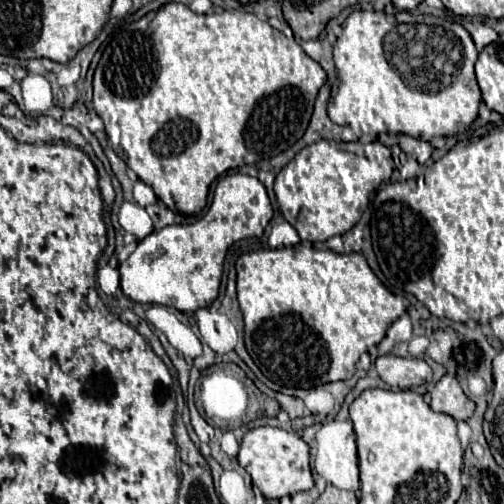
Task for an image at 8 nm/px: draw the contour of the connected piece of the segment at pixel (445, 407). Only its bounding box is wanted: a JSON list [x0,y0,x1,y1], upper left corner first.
[431,374,475,420]

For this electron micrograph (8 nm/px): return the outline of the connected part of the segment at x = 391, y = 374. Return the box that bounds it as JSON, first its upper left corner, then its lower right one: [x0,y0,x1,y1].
[375,356,433,390]

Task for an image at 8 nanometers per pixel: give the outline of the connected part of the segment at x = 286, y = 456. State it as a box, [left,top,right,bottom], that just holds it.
[237,426,315,500]

